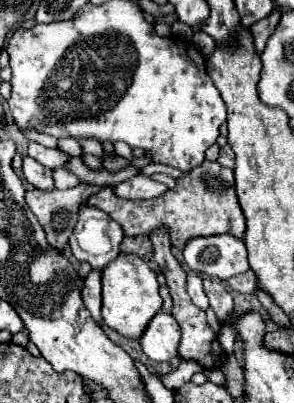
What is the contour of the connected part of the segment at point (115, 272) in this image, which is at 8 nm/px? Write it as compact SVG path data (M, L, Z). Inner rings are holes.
M122 254L116 258L116 262L110 262L102 270L102 320L118 334L130 340L138 340L148 328L150 318L154 318L162 308L158 288L160 284L156 280L156 274L142 258L134 254Z

